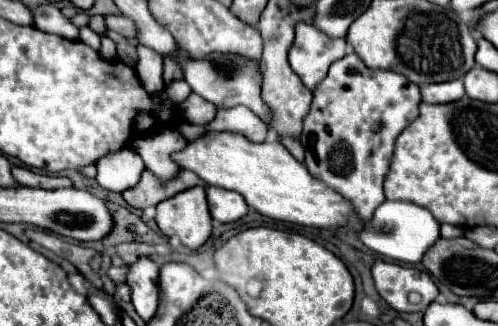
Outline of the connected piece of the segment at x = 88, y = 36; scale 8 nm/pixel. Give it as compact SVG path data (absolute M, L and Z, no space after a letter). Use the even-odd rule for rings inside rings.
M84 26L79 29L79 39L96 51L100 48L101 36L94 32L89 26Z

